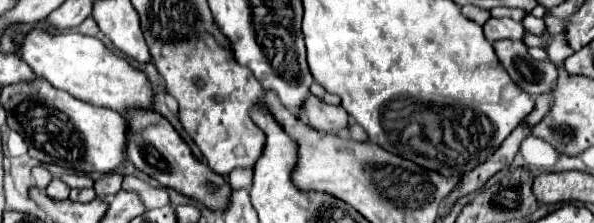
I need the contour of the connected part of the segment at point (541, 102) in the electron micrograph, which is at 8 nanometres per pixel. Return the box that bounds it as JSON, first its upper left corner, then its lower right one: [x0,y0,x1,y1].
[525,96,549,128]

